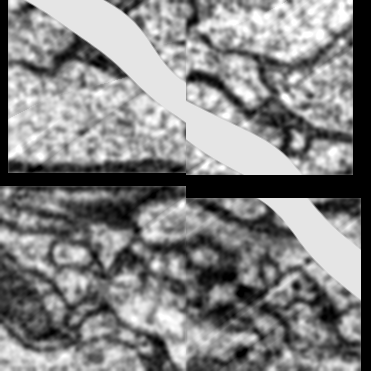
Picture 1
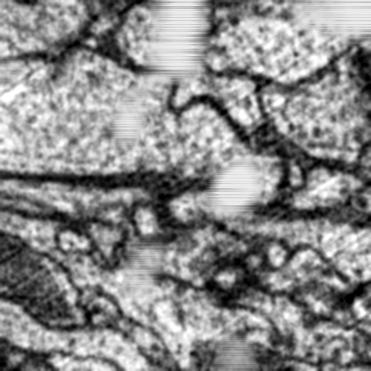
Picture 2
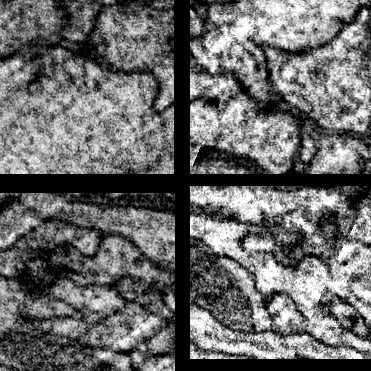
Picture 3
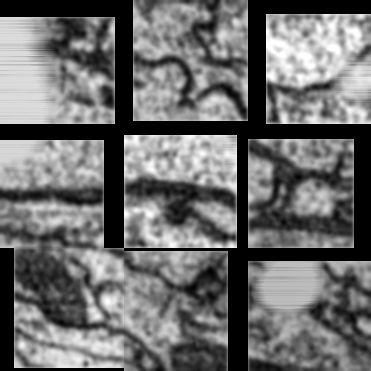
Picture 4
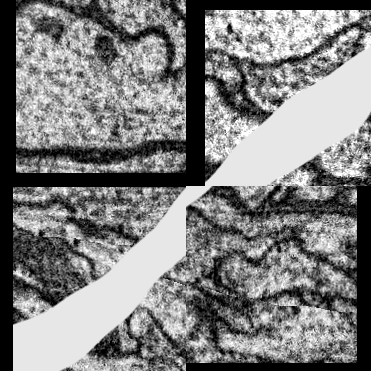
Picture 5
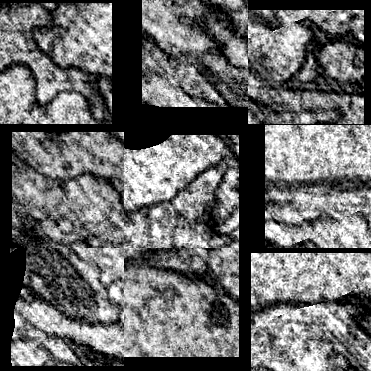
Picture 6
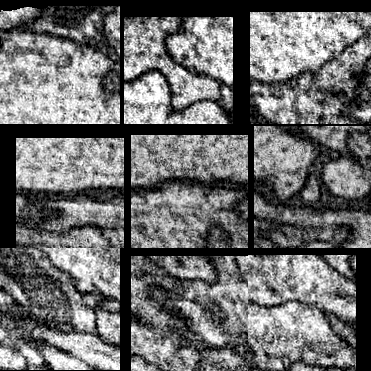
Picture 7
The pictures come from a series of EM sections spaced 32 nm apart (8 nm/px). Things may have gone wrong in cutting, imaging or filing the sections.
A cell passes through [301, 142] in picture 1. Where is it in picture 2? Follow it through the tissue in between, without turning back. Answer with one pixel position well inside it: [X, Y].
[295, 175]

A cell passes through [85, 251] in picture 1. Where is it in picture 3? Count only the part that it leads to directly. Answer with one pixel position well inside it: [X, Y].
[252, 243]

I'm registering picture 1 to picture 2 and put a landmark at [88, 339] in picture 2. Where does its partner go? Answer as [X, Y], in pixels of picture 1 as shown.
[80, 356]

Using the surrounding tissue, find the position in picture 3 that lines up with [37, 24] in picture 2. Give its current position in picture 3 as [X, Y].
[18, 28]

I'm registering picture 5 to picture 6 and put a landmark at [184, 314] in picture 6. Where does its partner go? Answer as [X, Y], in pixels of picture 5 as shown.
[69, 47]

